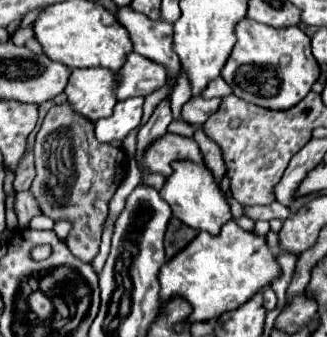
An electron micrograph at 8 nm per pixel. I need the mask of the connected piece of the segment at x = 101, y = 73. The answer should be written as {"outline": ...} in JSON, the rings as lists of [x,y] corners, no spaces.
{"outline":[[[75,68],[65,86],[73,108],[89,120],[99,120],[113,114],[117,98],[113,98],[113,86],[117,86],[117,72],[105,68]]]}

